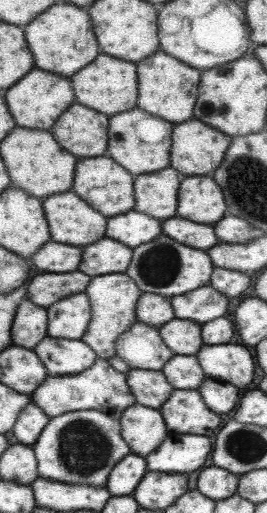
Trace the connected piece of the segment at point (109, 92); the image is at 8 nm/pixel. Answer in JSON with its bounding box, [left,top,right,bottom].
[69,53,137,115]

